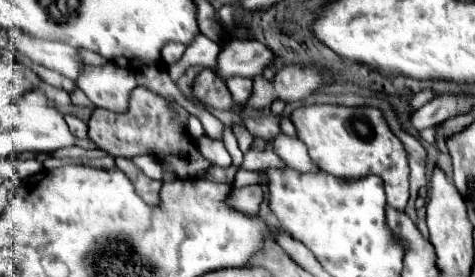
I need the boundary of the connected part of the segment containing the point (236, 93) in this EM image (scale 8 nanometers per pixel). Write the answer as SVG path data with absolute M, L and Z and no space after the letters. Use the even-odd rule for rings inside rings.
M231 77L227 79L227 87L233 95L233 101L237 103L235 113L241 113L241 105L245 103L245 99L251 95L251 79L245 77Z

